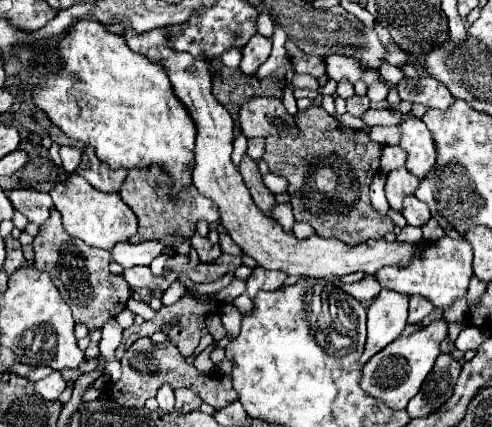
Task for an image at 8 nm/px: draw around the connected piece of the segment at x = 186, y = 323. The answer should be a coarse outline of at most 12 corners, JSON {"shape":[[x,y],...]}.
{"shape":[[187,293],[155,319],[131,325],[115,349],[121,359],[139,337],[157,331],[193,355],[199,339],[225,337],[223,323]]}

